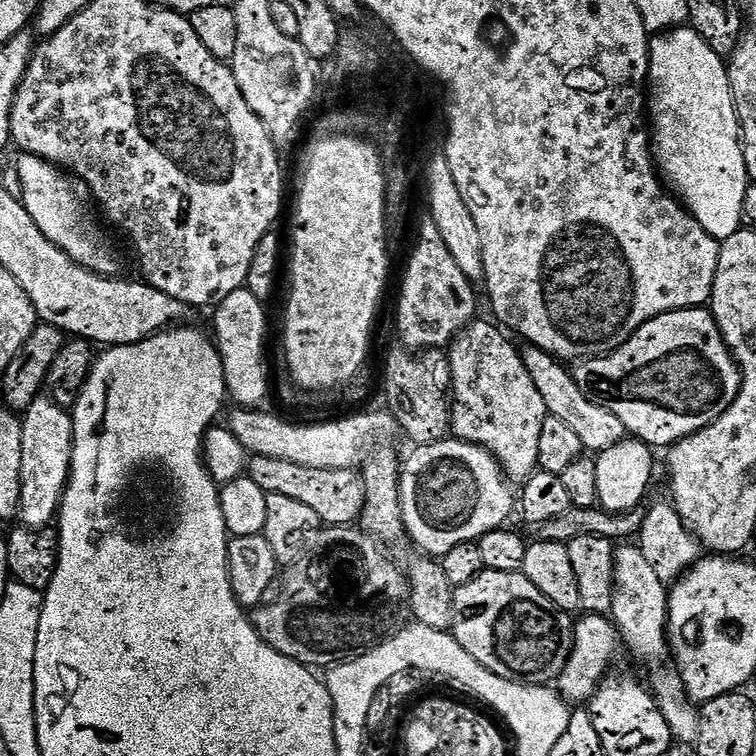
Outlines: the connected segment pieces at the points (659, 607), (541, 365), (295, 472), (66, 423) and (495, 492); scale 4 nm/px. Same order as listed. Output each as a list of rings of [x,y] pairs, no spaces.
[[[624,542],[614,554],[614,592],[612,594],[611,619],[628,648],[644,660],[660,660],[670,652],[668,642],[668,594],[669,589],[658,578],[654,566],[650,566],[646,554],[632,542]]]
[[[528,346],[525,349],[522,352],[524,365],[526,370],[530,370],[530,378],[534,378],[534,386],[538,386],[538,394],[542,394],[542,402],[546,402],[549,416],[562,418],[566,426],[571,426],[578,433],[578,438],[582,438],[589,453],[605,452],[610,450],[610,446],[625,440],[626,433],[621,420],[615,414],[610,414],[608,408],[590,402],[590,398],[586,398],[582,390],[578,390],[575,375],[569,369],[567,372],[564,369],[567,367],[557,357],[535,346]]]
[[[253,455],[247,461],[246,472],[264,492],[283,494],[285,498],[295,498],[297,502],[310,506],[324,526],[355,525],[364,508],[364,482],[351,468],[315,469],[281,458]]]
[[[51,398],[35,400],[22,414],[22,502],[18,520],[25,529],[47,529],[57,519],[68,470],[72,464],[72,418],[69,409],[60,407]]]
[[[445,438],[411,450],[400,470],[400,505],[407,539],[424,551],[421,553],[442,558],[454,546],[479,541],[481,536],[509,523],[512,508],[514,512],[513,485],[484,448]]]

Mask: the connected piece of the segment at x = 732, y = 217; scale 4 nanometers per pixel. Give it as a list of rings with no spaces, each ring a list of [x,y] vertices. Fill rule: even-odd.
[[[691,26],[651,37],[646,112],[650,117],[650,151],[671,195],[716,240],[722,242],[741,231],[742,198],[746,198],[750,181],[728,65]]]

